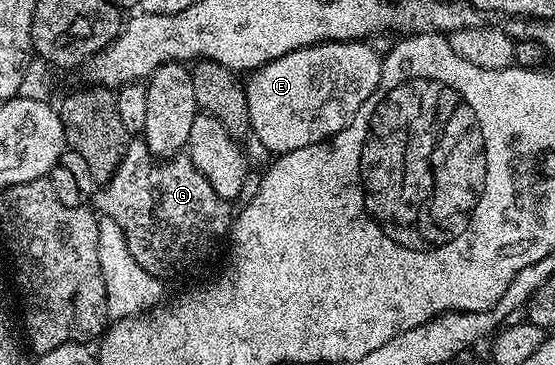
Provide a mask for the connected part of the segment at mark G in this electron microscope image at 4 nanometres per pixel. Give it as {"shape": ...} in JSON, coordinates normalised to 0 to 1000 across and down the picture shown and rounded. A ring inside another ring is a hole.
{"shape":[[[252,381],[229,389],[223,430],[205,479],[186,512],[171,521],[169,562],[186,592],[213,611],[231,668],[231,696],[281,764],[295,764],[301,748],[314,745],[323,726],[335,723],[344,704],[378,679],[395,649],[409,652],[422,603],[420,564],[402,551],[378,512],[378,501],[371,501],[371,485],[350,458],[337,425],[277,436],[274,416]]]}

